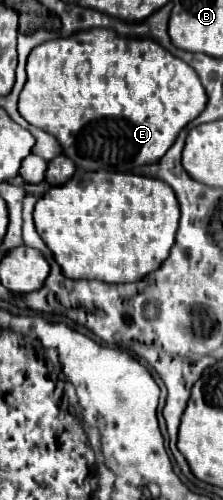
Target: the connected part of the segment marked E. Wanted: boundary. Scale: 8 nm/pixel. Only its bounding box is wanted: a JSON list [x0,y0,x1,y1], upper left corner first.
[18,28,206,172]

